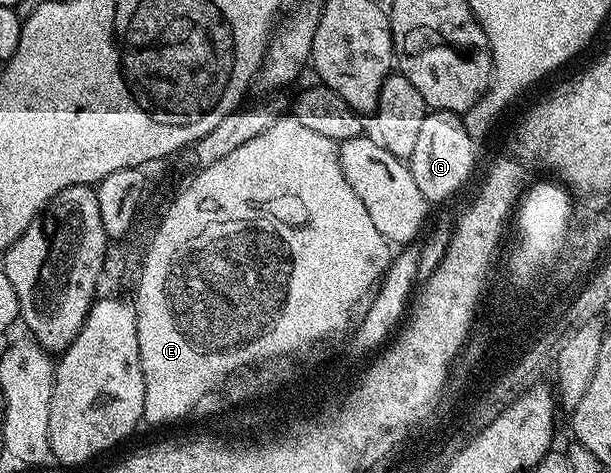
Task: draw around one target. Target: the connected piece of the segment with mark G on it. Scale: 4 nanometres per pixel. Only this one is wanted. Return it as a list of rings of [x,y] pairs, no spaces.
[[[428,110],[409,160],[413,181],[417,181],[417,189],[421,189],[428,204],[443,203],[450,195],[457,194],[466,185],[467,178],[475,171],[475,146],[476,140],[467,132],[467,124],[456,112]]]

